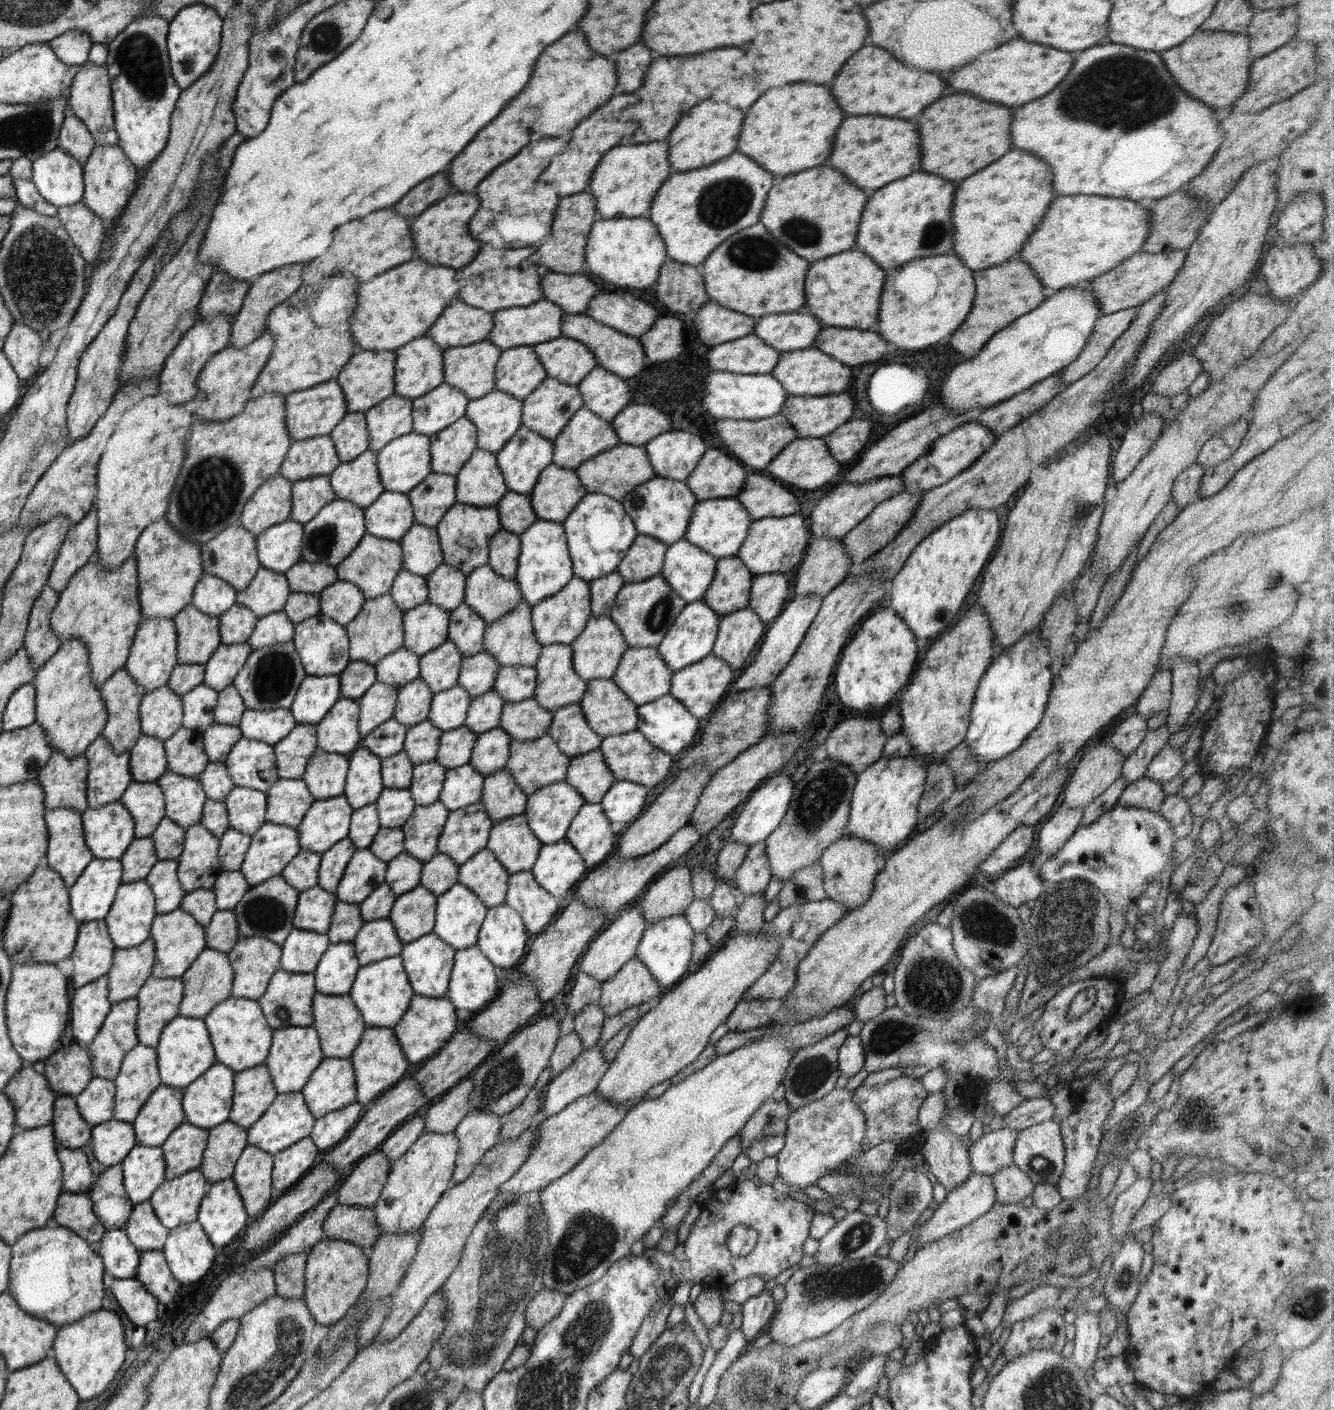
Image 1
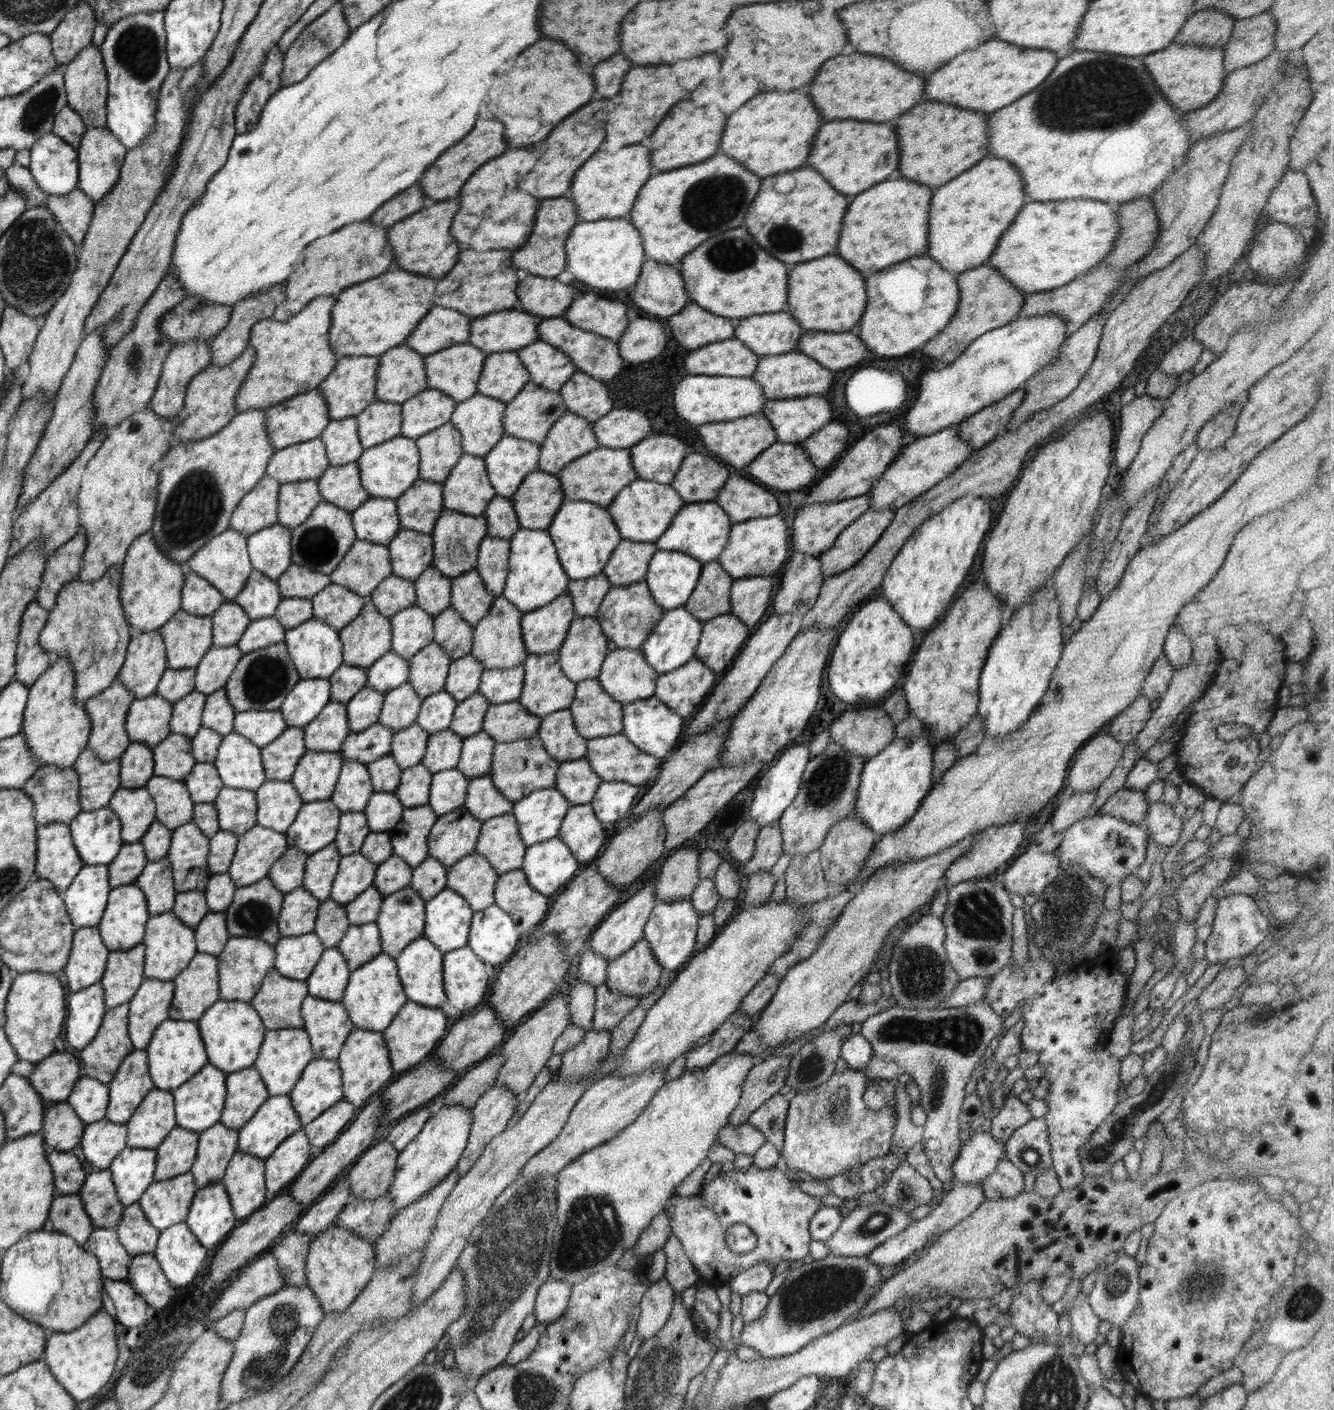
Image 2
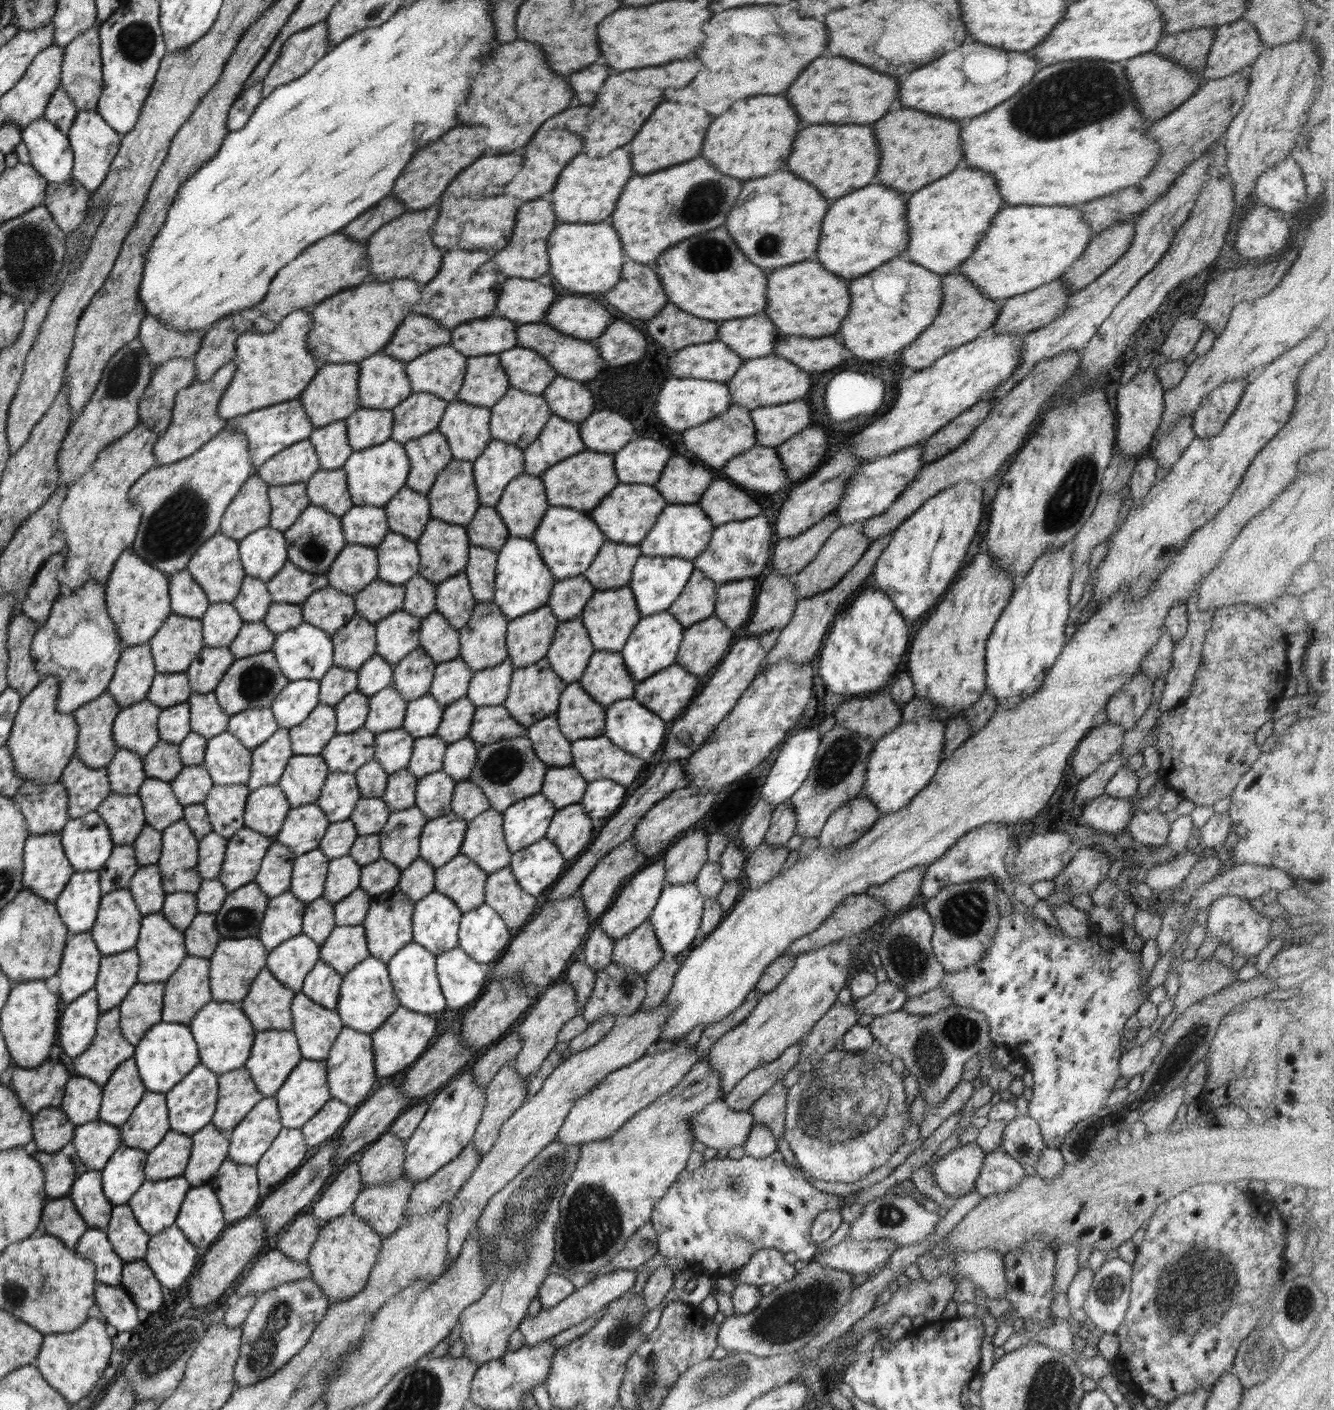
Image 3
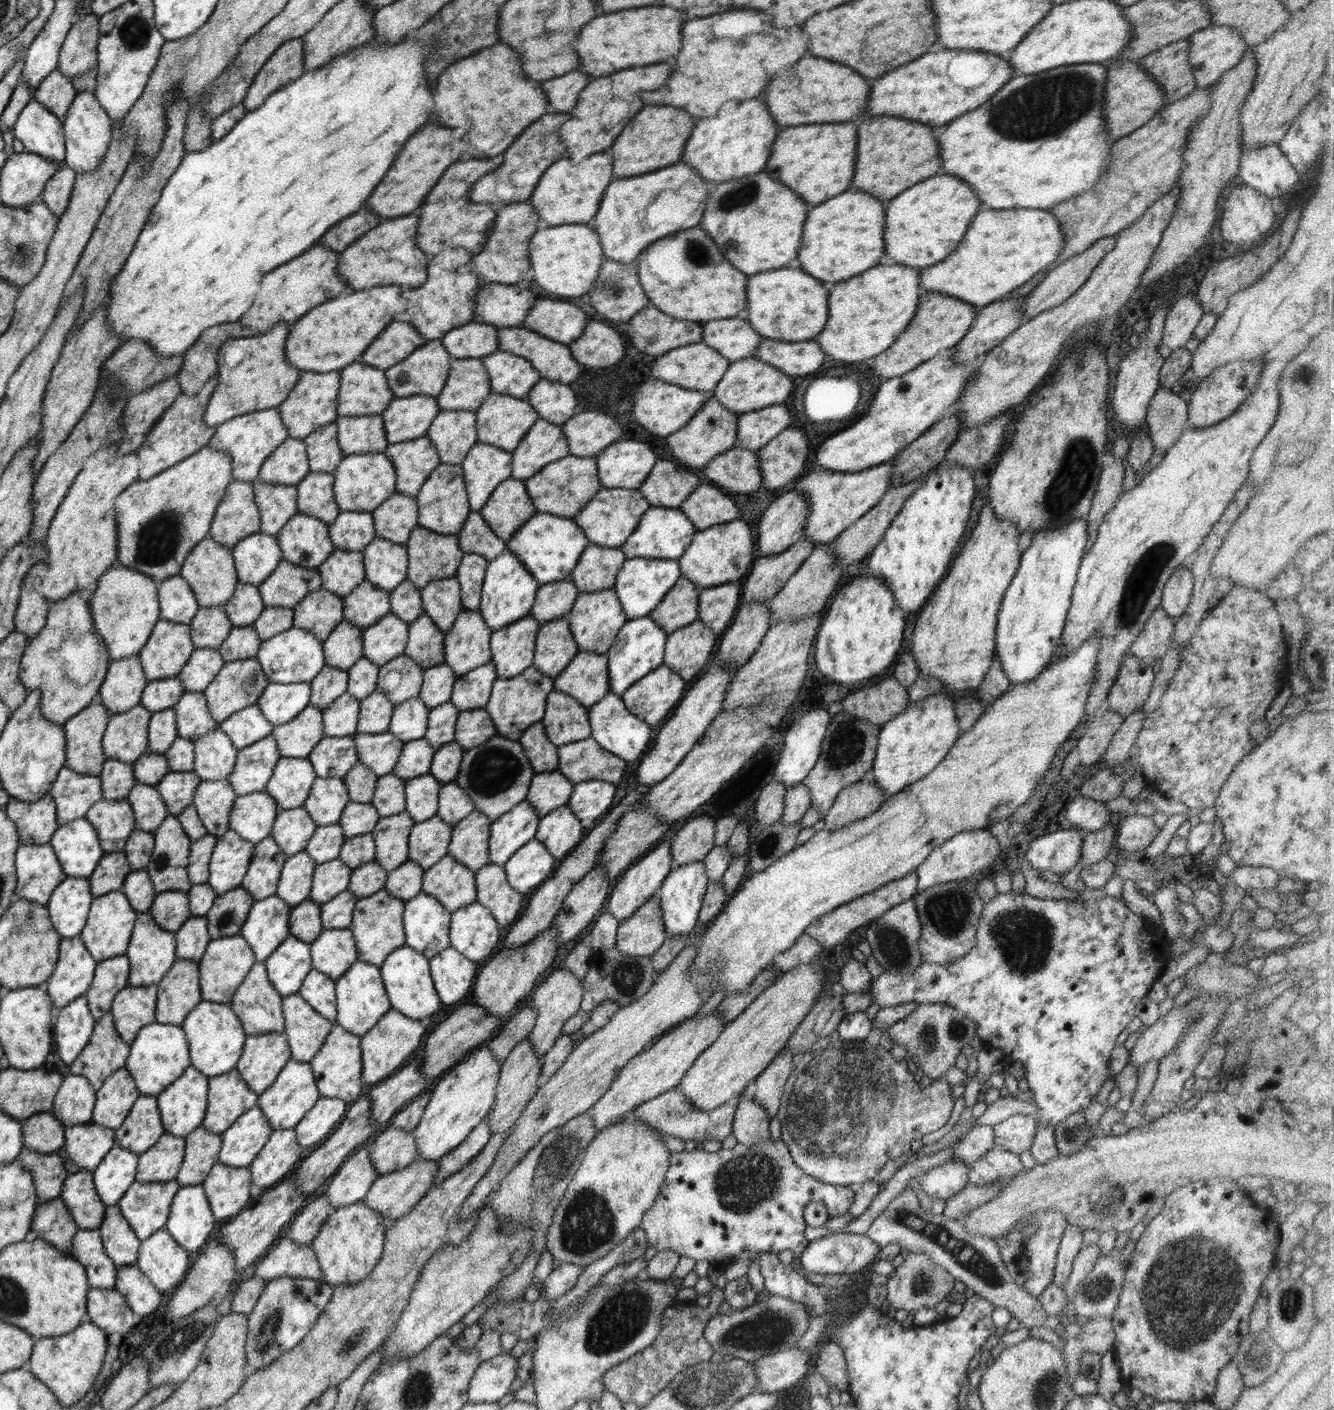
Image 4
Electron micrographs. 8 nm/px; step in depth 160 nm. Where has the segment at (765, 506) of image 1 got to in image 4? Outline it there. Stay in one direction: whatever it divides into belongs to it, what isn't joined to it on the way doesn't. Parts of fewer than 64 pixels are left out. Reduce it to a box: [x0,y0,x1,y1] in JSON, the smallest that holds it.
[679,484,740,531]

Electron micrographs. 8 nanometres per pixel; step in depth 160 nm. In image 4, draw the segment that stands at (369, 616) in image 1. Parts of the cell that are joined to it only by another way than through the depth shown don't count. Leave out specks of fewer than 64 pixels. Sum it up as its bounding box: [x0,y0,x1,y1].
[323,621,363,671]

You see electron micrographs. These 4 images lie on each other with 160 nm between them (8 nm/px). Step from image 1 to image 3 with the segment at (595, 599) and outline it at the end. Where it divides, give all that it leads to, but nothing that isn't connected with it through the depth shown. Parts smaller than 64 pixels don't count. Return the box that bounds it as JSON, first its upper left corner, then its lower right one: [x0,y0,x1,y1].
[547,574,596,621]

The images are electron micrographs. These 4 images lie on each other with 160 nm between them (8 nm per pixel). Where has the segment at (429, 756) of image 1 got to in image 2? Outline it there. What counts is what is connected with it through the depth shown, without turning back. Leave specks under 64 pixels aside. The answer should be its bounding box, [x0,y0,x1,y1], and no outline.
[390,723,430,770]

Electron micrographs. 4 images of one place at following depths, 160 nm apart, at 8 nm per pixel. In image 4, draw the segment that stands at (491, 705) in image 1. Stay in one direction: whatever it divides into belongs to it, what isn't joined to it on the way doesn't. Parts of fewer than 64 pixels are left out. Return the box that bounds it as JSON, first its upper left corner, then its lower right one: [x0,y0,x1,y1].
[423,701,460,751]

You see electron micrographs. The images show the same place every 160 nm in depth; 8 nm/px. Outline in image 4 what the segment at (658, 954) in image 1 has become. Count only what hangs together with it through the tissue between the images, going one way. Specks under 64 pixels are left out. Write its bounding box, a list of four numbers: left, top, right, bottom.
[658,861,709,936]

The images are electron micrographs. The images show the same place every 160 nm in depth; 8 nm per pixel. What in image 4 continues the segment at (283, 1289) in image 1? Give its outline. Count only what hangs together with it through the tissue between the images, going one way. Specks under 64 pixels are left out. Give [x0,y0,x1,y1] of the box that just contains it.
[286,1194,333,1248]

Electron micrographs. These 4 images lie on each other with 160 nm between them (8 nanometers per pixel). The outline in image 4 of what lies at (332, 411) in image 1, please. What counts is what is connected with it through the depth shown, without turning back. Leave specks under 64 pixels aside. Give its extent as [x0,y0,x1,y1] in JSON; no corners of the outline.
[207,408,290,481]

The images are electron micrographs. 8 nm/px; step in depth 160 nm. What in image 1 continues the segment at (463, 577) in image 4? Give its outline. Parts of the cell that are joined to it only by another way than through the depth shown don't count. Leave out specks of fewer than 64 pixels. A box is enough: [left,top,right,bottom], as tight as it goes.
[490,529,520,578]

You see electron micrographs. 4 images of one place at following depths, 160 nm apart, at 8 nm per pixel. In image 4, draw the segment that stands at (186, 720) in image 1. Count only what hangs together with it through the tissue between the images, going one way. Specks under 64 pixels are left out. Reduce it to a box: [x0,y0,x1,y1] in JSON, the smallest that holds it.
[148,707,178,755]

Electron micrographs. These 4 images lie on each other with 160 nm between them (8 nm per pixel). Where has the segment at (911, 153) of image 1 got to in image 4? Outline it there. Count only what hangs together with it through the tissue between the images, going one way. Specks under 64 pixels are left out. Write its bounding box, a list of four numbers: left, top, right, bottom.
[765,124,856,206]

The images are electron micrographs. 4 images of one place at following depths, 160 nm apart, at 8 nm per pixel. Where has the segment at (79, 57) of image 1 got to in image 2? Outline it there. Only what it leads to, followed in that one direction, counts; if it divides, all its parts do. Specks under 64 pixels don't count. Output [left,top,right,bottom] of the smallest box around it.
[49,1,96,64]

